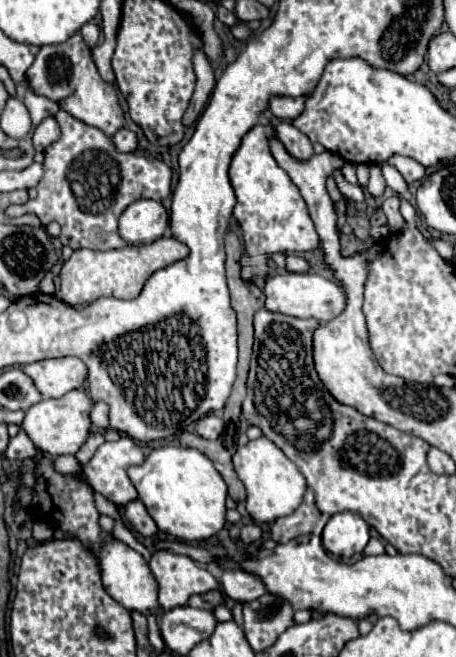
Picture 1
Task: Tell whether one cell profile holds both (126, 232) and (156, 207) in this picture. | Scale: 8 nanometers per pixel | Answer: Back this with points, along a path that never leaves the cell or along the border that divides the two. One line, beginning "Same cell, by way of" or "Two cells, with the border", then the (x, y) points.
Same cell, by way of (140, 222)

